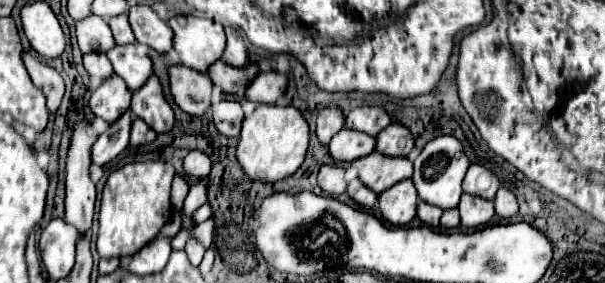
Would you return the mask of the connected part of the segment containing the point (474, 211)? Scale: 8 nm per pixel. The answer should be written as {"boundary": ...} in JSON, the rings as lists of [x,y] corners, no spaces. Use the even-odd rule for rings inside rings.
{"boundary":[[[462,194],[458,210],[462,216],[462,224],[468,228],[482,226],[494,216],[494,204],[490,200],[484,200],[484,198],[472,196],[472,194]]]}

